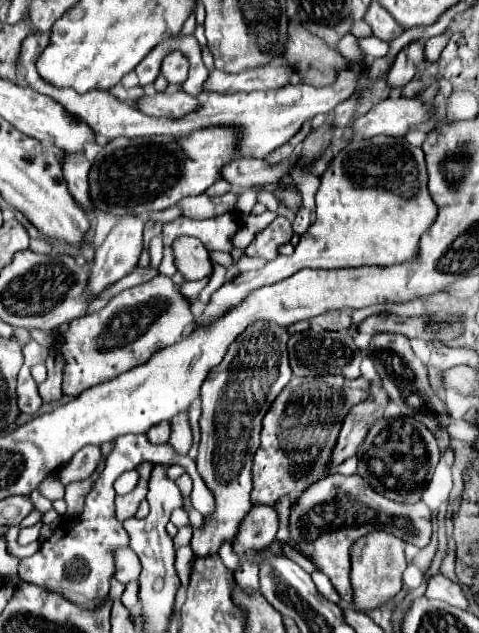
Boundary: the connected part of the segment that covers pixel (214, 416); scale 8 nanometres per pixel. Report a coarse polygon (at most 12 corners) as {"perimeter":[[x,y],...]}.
{"perimeter":[[251,325],[203,381],[197,471],[215,555],[251,511],[261,419],[291,379],[289,331]]}

